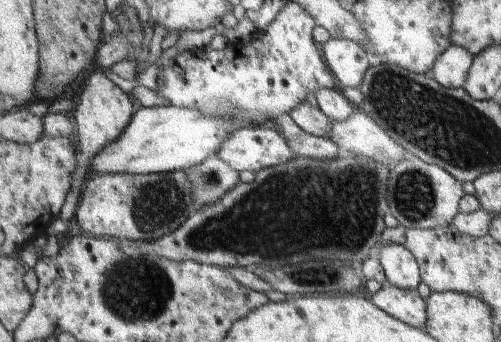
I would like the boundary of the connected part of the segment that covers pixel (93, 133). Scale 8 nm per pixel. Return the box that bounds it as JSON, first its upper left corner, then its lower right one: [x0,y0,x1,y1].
[74,69,136,175]

